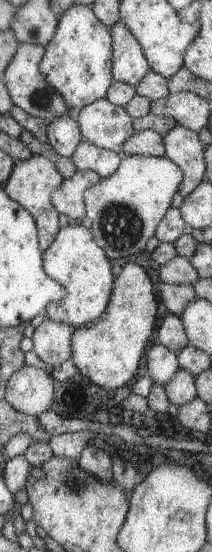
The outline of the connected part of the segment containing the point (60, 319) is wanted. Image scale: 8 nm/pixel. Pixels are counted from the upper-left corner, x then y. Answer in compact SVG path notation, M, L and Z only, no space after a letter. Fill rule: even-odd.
M79 223L62 227L55 240L48 246L43 257L43 268L48 277L55 279L67 288L67 295L56 303L47 305L46 317L58 323L79 328L102 316L110 305L114 291L114 273L110 267L105 249L98 245L94 234Z

